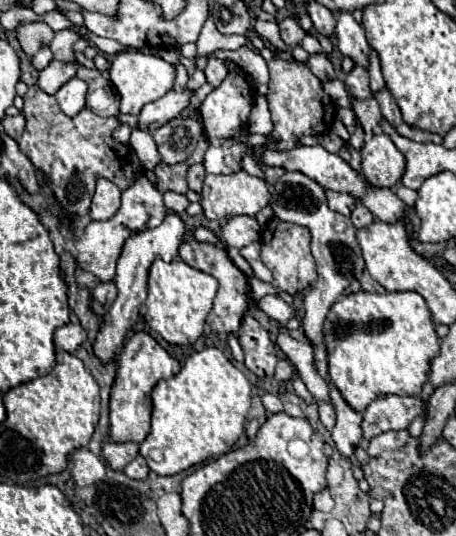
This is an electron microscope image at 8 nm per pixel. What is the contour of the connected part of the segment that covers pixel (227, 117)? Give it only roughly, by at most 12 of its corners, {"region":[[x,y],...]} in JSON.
{"region":[[241,71],[199,107],[205,135],[227,139],[247,125],[255,93]]}

